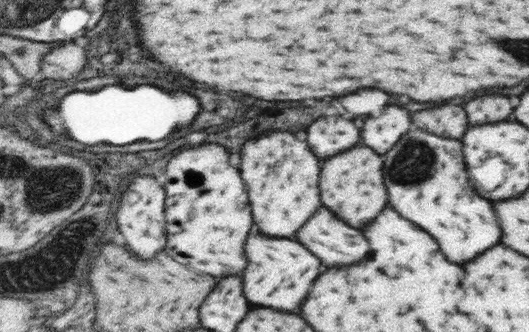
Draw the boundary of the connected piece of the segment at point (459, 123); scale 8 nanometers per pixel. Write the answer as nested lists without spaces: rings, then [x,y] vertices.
[[[440,106],[432,110],[422,110],[414,114],[414,124],[422,130],[430,130],[430,134],[438,134],[442,138],[462,138],[468,130],[466,112],[460,106]]]

